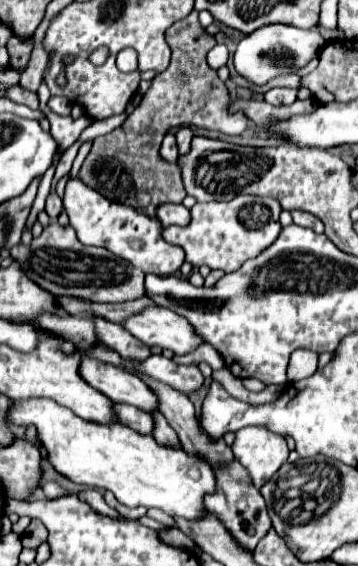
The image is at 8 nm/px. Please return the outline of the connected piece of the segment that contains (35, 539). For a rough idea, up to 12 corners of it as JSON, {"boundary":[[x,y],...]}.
{"boundary":[[33,519],[21,535],[23,547],[37,549],[47,539],[47,529]]}

